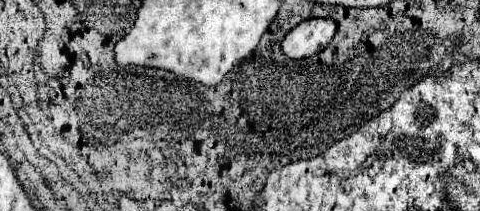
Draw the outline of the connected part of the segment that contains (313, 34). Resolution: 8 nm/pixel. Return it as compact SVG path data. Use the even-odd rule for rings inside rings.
M309 18L295 26L281 42L281 50L291 60L311 58L335 36L337 24L331 18Z

